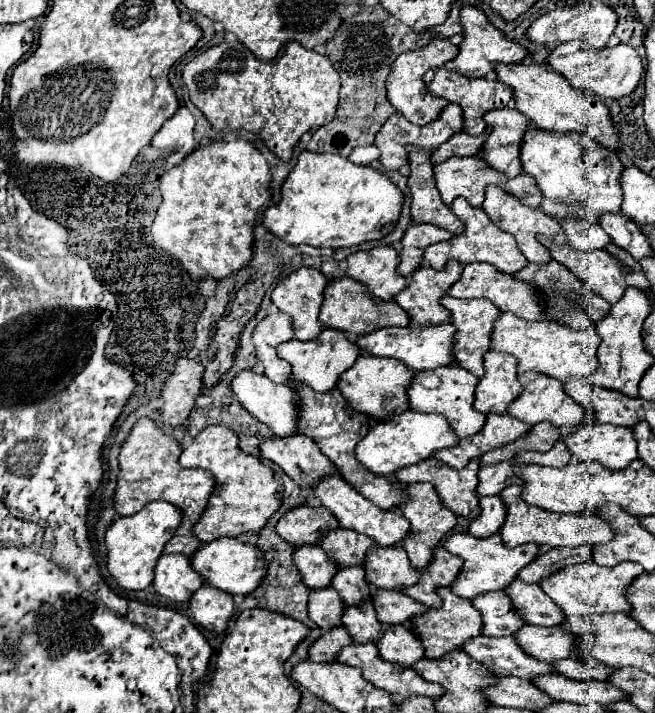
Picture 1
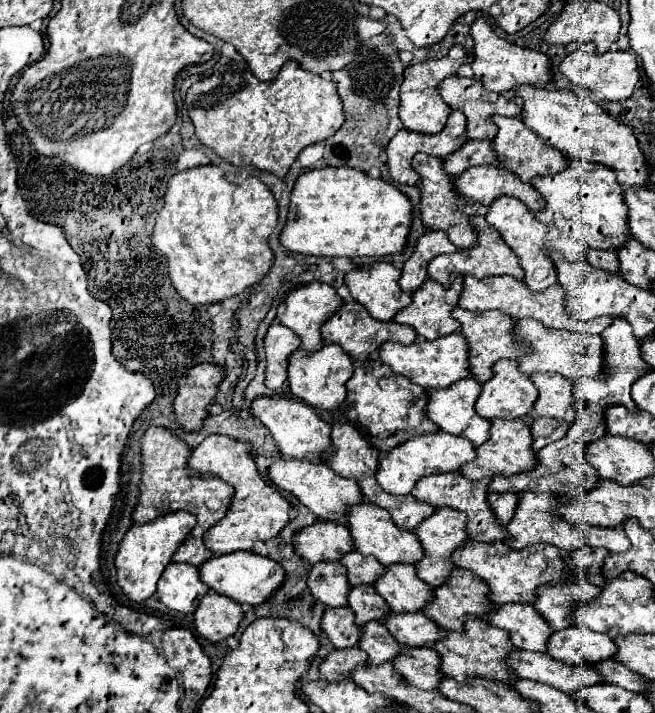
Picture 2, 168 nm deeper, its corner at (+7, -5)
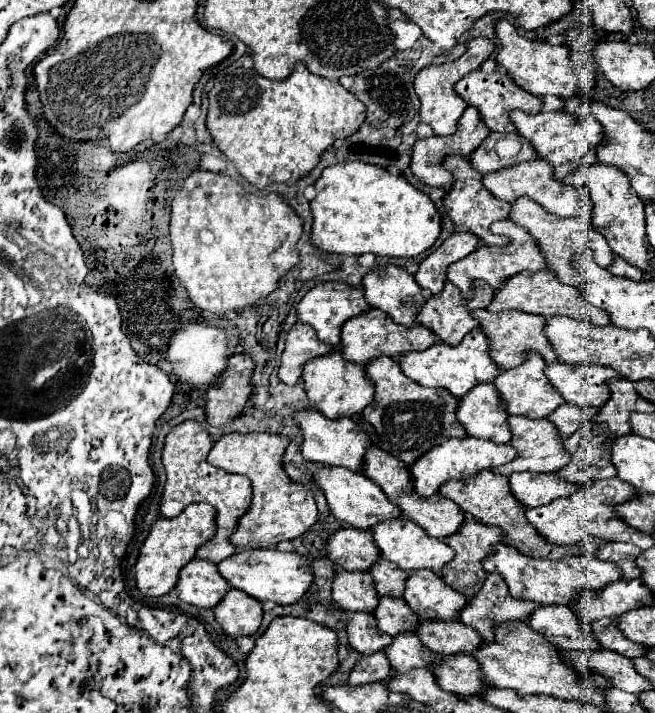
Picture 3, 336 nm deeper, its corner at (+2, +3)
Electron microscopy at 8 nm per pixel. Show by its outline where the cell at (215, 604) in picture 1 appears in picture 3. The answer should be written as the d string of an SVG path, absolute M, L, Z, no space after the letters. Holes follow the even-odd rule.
M230 590L216 606L214 618L230 636L252 636L262 622L262 604L242 590Z

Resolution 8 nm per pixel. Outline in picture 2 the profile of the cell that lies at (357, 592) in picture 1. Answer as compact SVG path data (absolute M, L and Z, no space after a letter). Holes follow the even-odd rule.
M357 586L349 592L349 606L355 612L357 626L367 624L369 620L385 620L385 616L391 614L391 608L387 602L377 594L373 586Z

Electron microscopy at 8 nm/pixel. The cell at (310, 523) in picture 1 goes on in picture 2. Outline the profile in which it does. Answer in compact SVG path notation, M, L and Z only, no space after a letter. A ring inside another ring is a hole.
M317 520L295 534L295 552L309 564L339 562L345 552L353 550L353 536L343 522Z

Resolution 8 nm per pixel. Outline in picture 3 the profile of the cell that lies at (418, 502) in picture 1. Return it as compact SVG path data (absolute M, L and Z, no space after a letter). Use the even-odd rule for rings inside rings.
M466 518L462 522L462 526L458 528L458 532L454 532L450 538L446 538L446 544L454 550L454 558L442 566L442 578L444 582L462 592L464 596L474 596L478 592L478 588L484 584L486 580L486 572L482 570L482 558L488 556L490 548L496 544L496 542L502 542L502 534L498 532L498 528L494 526L486 526L482 522L478 522L476 518Z

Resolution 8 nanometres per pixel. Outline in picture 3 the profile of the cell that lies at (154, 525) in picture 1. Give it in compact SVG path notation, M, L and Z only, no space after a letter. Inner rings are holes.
M190 504L176 518L158 518L152 524L144 544L140 546L140 554L134 564L134 578L138 590L144 596L168 594L178 580L180 568L194 558L196 548L206 540L210 540L212 534L214 534L214 510L208 504Z

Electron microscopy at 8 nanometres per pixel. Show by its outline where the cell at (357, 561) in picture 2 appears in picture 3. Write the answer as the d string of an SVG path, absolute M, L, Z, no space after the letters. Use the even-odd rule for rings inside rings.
M380 558L376 564L372 564L372 568L368 572L374 578L374 588L378 594L398 596L398 598L402 596L408 572L402 572L396 564L390 564L390 560L384 560L384 558Z

